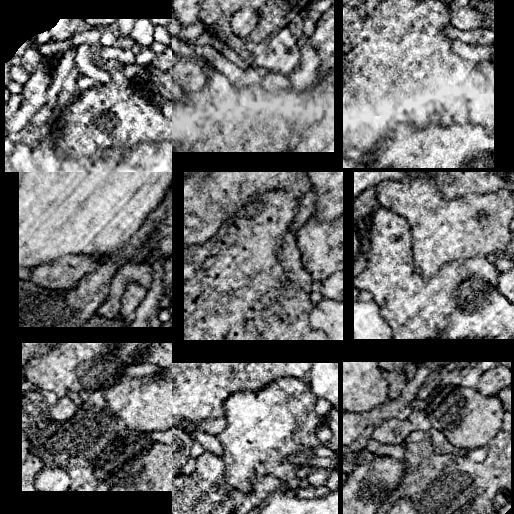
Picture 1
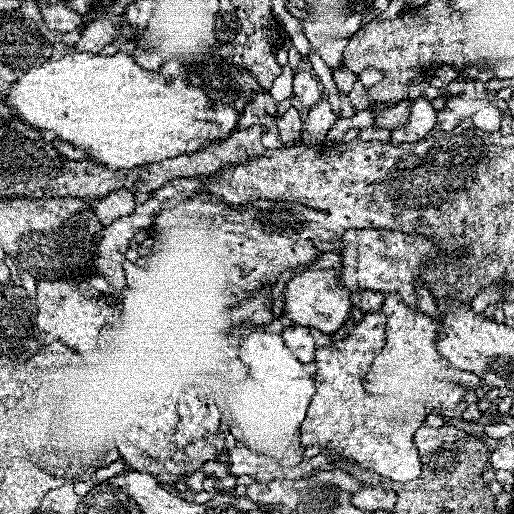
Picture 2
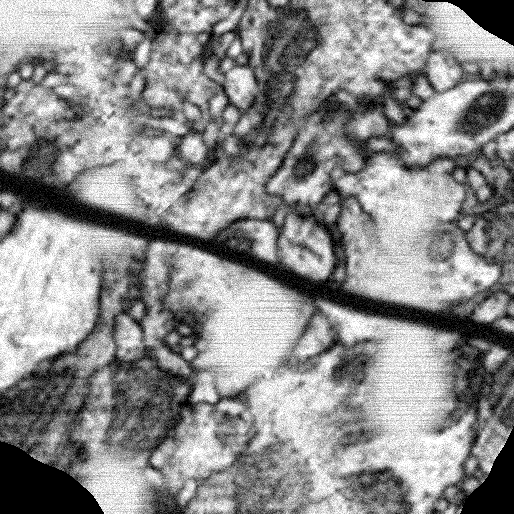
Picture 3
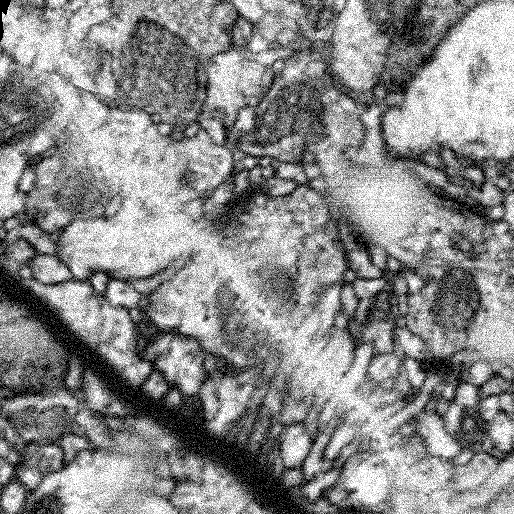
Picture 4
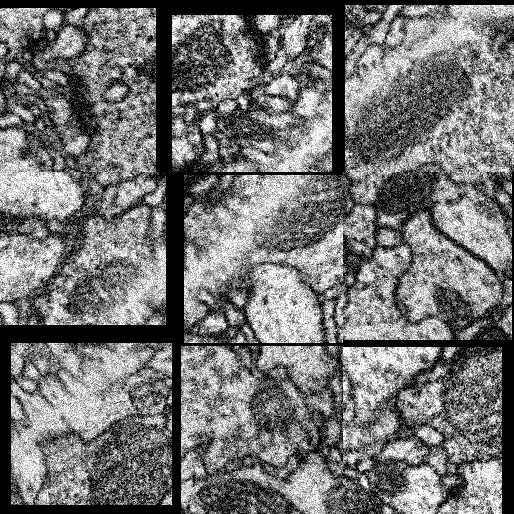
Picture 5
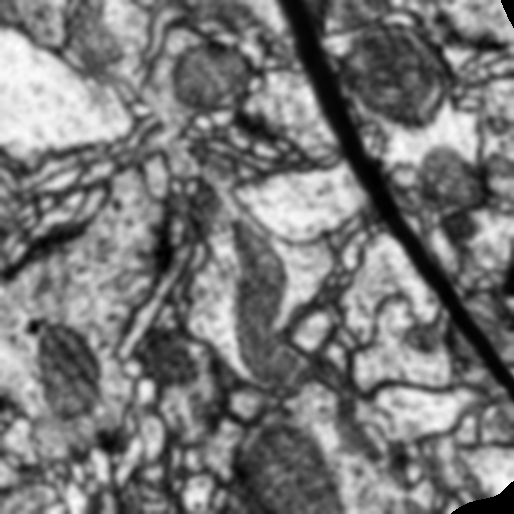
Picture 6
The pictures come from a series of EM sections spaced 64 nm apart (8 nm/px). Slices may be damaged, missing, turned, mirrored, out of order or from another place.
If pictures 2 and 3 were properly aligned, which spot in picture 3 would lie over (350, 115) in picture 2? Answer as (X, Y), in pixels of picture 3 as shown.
(204, 133)

